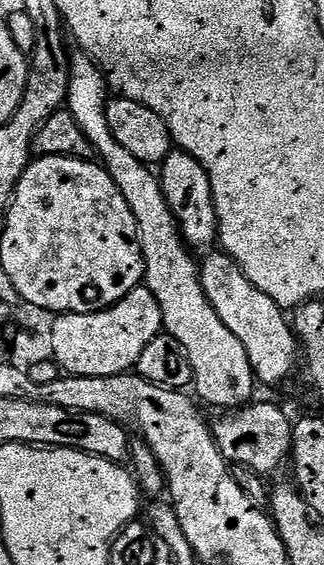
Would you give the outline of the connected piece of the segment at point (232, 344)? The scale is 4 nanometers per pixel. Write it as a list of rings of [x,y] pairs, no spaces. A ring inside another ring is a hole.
[[[79,50],[73,51],[69,55],[68,65],[70,66],[70,86],[68,87],[66,110],[72,115],[74,122],[78,122],[78,126],[82,126],[82,134],[86,134],[86,138],[90,138],[99,163],[108,171],[110,178],[114,178],[118,190],[122,190],[122,198],[126,198],[126,202],[134,214],[136,225],[140,231],[140,245],[144,255],[143,283],[154,294],[154,298],[162,310],[163,331],[169,336],[178,338],[178,342],[182,342],[182,346],[186,346],[186,354],[190,354],[195,395],[201,401],[204,399],[212,408],[224,408],[220,410],[243,409],[253,399],[253,397],[251,398],[252,391],[258,388],[257,378],[252,373],[250,366],[250,358],[246,358],[246,350],[242,346],[242,342],[238,342],[238,338],[234,338],[234,334],[230,334],[230,330],[226,330],[222,318],[218,318],[214,306],[210,306],[210,298],[206,298],[206,290],[202,290],[200,265],[197,257],[191,256],[193,253],[180,234],[180,226],[176,223],[176,216],[166,202],[159,175],[149,165],[134,158],[134,154],[130,154],[130,150],[126,150],[126,146],[122,146],[122,142],[118,142],[114,138],[114,134],[110,134],[110,122],[106,122],[106,106],[110,99],[110,89],[108,79],[105,78],[102,69],[85,52]]]

